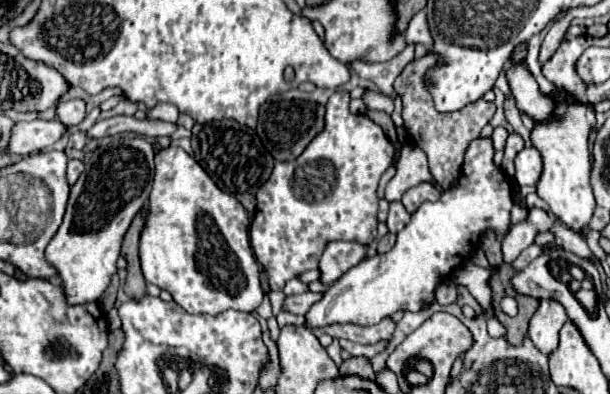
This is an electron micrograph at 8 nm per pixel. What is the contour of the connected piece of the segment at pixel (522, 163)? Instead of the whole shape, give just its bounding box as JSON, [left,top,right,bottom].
[515,147,543,187]

